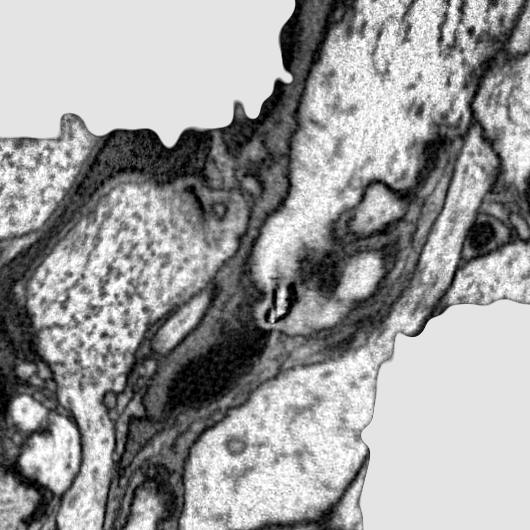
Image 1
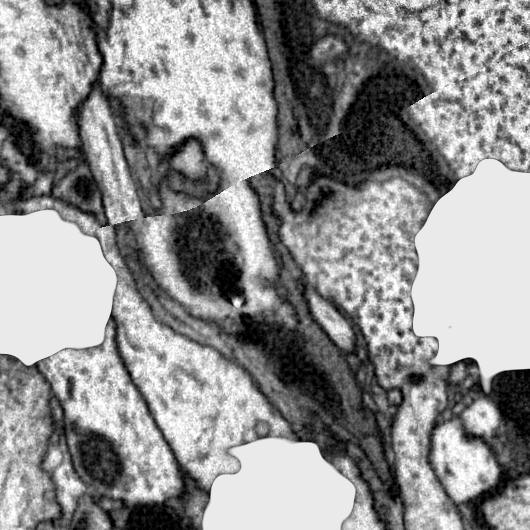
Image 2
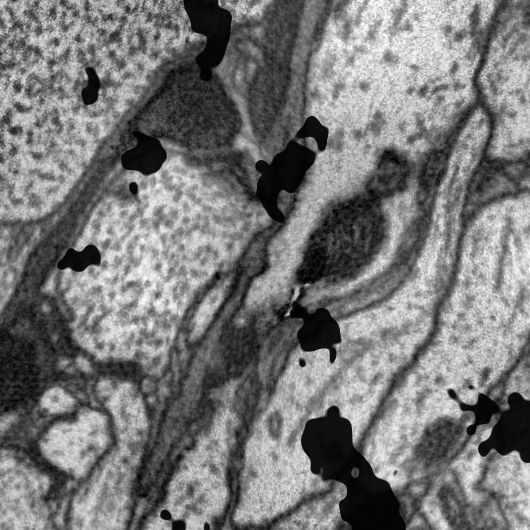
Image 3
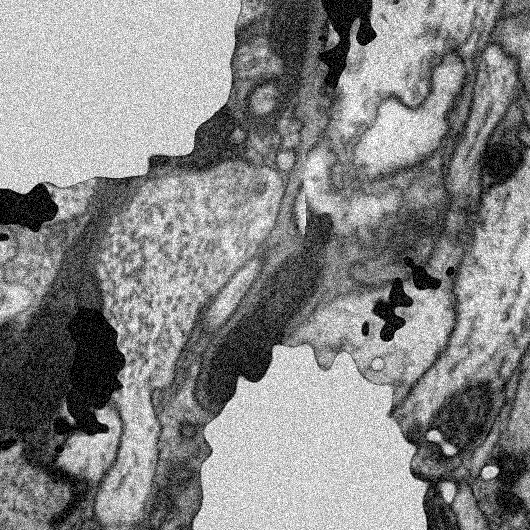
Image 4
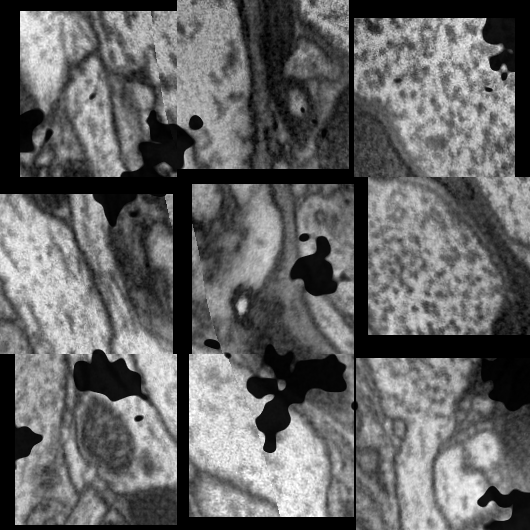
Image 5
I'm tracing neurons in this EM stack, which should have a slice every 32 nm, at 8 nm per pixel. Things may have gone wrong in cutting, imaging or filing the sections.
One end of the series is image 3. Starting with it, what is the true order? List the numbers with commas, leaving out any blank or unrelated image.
3, 2, 1, 5, 4

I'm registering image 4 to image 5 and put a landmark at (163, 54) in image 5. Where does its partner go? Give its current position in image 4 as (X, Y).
(438, 9)

